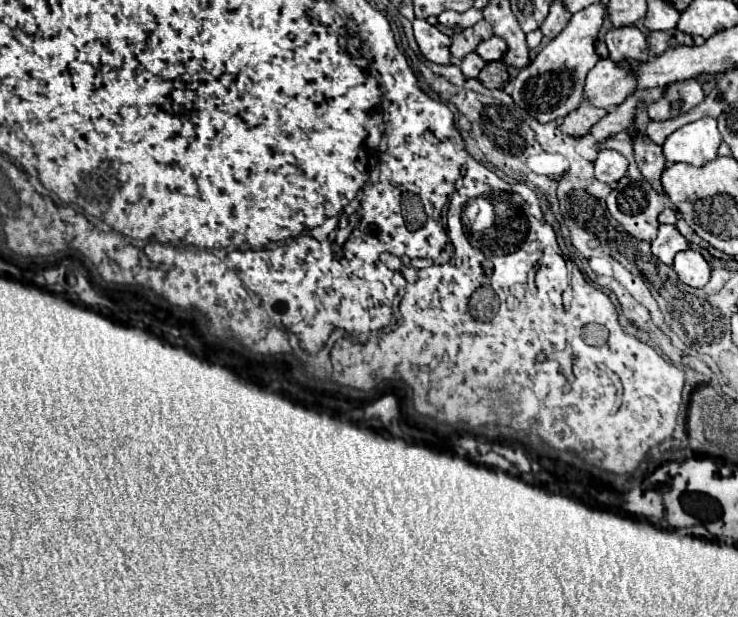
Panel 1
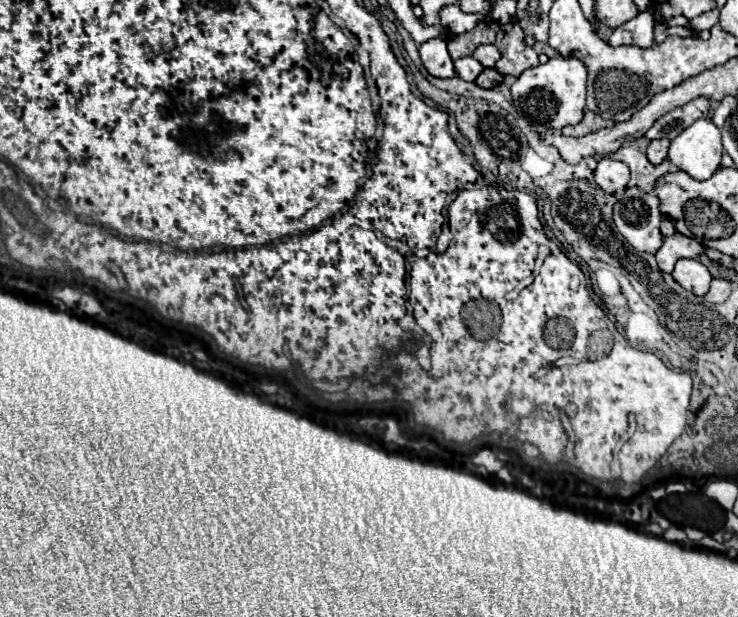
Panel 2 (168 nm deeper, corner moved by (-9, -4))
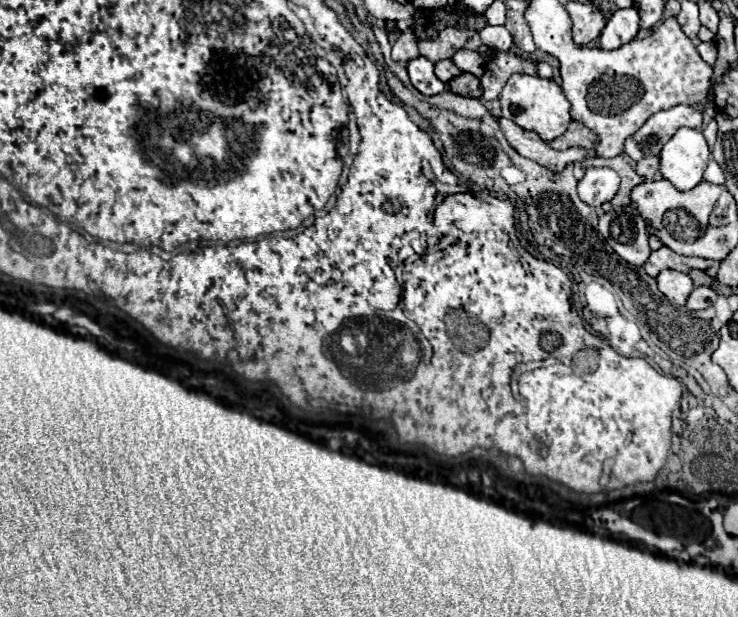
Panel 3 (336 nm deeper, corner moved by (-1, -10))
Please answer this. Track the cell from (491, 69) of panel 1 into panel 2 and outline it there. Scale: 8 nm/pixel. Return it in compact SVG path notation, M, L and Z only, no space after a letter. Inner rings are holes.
M482 69L482 73L476 77L476 85L482 89L492 89L502 81L502 75L496 69Z

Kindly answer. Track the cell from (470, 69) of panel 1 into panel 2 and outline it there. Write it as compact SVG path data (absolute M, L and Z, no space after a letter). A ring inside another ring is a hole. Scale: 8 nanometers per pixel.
M460 57L454 61L454 69L456 69L456 75L462 77L464 81L474 81L484 67L474 57Z

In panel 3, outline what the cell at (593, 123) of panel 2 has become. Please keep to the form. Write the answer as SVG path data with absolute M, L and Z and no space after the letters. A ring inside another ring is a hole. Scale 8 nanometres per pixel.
M572 121L570 125L568 125L568 131L562 135L562 137L558 137L558 139L554 139L550 145L554 147L554 149L568 149L568 147L586 147L586 149L592 149L594 147L594 143L598 141L598 135L594 133L594 131L590 131L584 123L580 123L580 121Z

